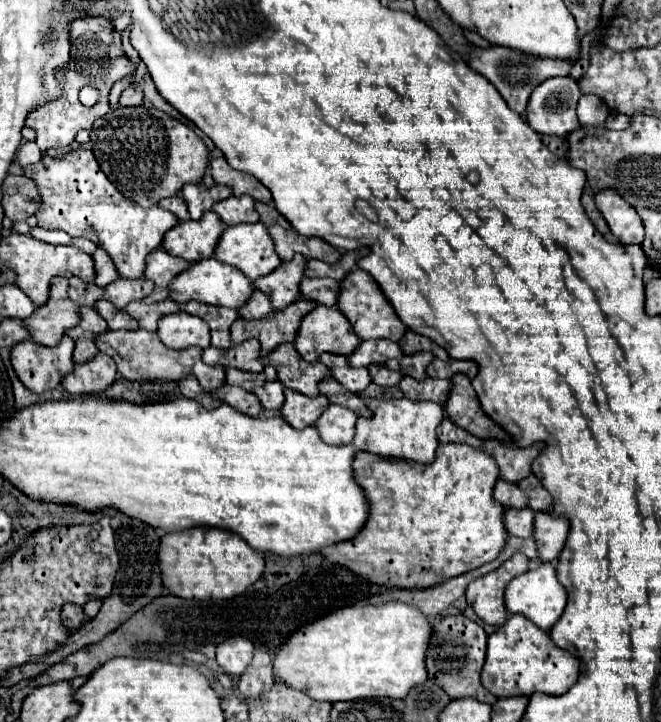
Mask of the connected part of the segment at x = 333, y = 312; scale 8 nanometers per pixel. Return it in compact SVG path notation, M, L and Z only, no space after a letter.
M319 305L307 317L303 317L295 349L305 361L317 361L321 353L351 355L359 345L351 323L337 309Z

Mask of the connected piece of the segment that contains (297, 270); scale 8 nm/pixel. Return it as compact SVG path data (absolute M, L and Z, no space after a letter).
M295 255L289 263L281 263L273 273L255 281L255 287L267 293L275 311L285 309L299 297L299 283L305 273L305 263L307 261L303 255Z

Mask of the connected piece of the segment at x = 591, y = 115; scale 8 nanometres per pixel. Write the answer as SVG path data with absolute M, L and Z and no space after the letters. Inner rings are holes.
M583 95L579 99L577 105L577 117L581 121L581 125L591 125L591 127L599 127L605 123L609 115L607 103L599 97L591 97L591 95Z

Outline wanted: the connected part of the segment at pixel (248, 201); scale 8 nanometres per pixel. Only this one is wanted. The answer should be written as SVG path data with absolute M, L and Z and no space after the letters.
M231 195L229 199L223 199L213 205L213 211L227 221L227 225L239 225L239 223L257 223L259 215L255 211L255 201L249 195L235 197Z

